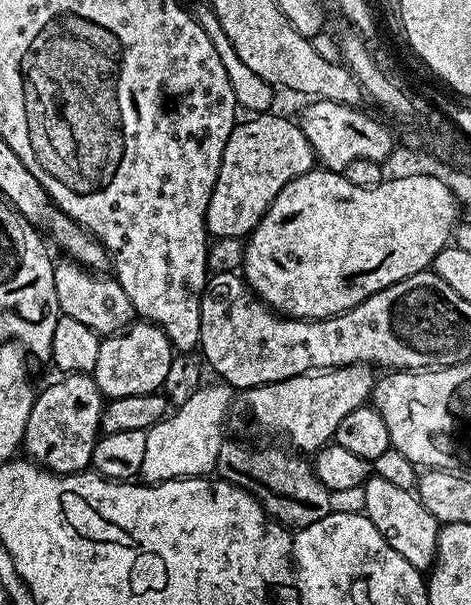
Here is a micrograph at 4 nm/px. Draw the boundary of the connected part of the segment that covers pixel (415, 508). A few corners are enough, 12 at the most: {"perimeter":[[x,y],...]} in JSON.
{"perimeter":[[376,474],[362,511],[414,568],[435,563],[441,527],[412,489]]}

